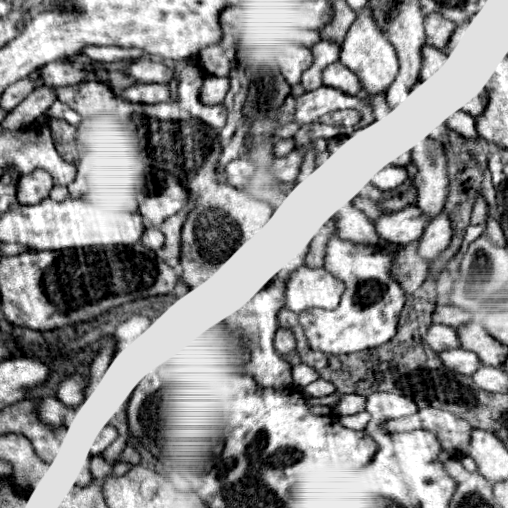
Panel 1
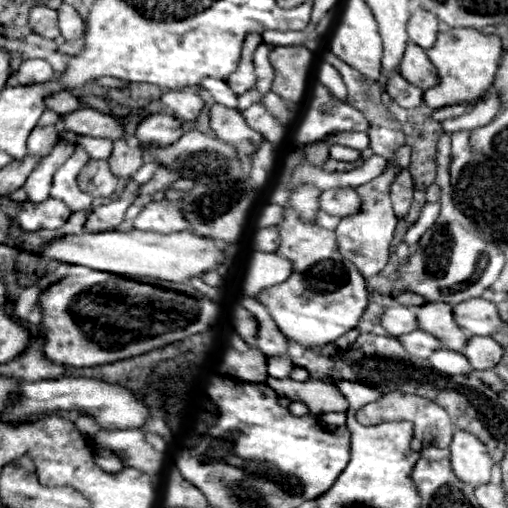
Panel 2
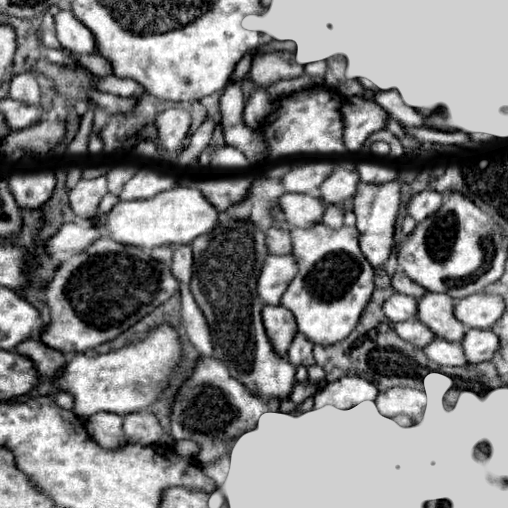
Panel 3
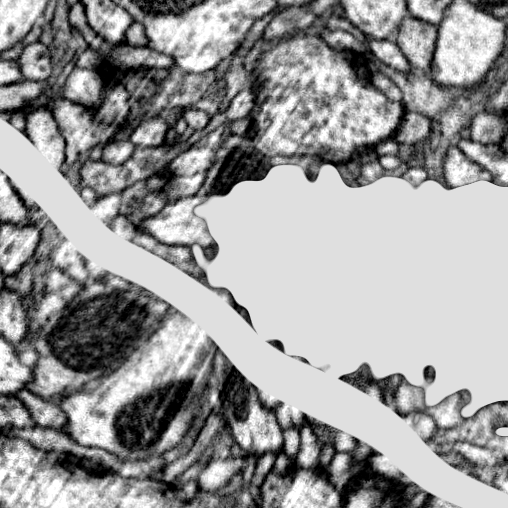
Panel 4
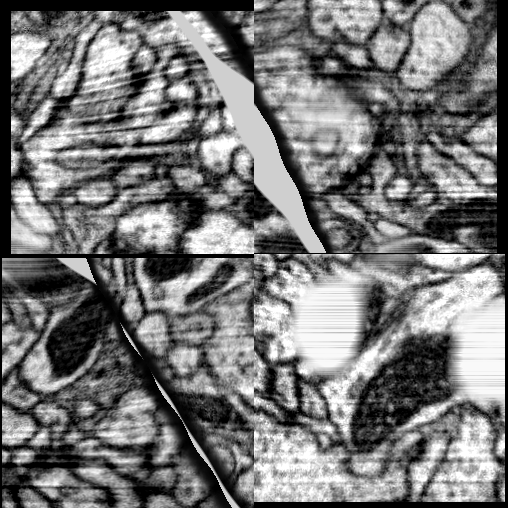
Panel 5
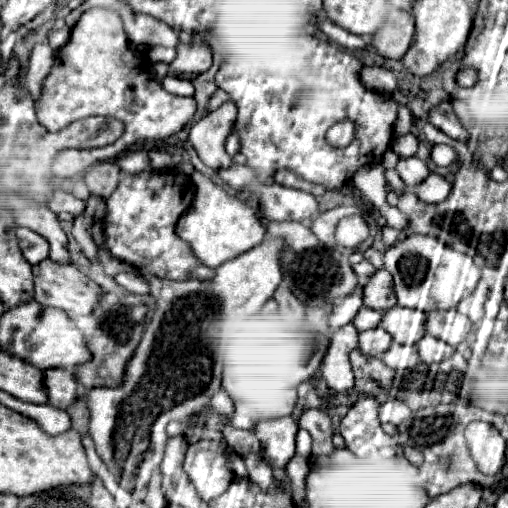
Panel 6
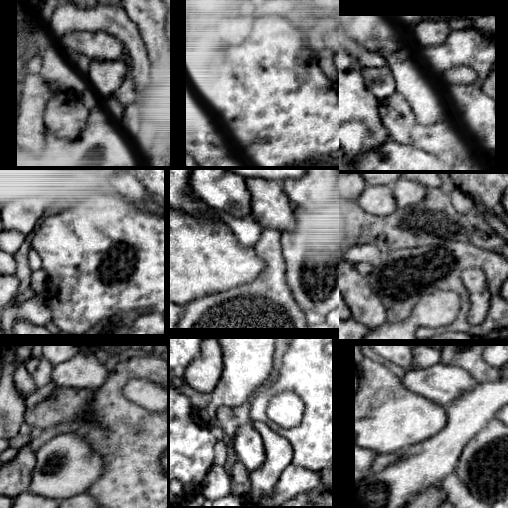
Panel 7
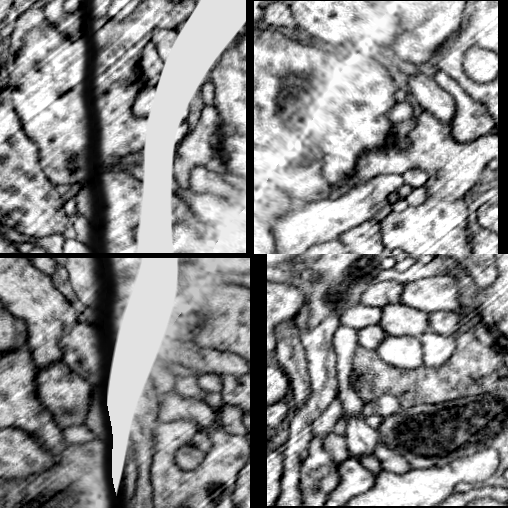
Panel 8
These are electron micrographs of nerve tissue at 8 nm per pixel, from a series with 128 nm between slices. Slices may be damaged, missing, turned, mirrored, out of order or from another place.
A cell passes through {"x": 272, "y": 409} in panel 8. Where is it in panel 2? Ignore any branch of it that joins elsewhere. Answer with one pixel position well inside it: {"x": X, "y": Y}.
{"x": 243, "y": 321}

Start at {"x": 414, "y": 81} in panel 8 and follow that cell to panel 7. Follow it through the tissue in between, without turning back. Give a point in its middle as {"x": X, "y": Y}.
{"x": 248, "y": 443}

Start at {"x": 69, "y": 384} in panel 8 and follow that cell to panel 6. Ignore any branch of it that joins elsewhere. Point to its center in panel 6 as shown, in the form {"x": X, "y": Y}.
{"x": 24, "y": 382}

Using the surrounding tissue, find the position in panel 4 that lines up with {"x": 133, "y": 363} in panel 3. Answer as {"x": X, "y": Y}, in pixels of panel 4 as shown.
{"x": 123, "y": 398}

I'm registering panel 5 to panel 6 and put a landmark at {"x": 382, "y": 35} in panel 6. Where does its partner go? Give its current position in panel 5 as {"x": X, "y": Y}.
{"x": 369, "y": 37}

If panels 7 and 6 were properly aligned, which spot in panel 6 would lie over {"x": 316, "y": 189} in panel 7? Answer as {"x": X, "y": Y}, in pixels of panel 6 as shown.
{"x": 128, "y": 381}

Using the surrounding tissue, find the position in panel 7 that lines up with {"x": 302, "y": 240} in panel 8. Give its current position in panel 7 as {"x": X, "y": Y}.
{"x": 474, "y": 418}

